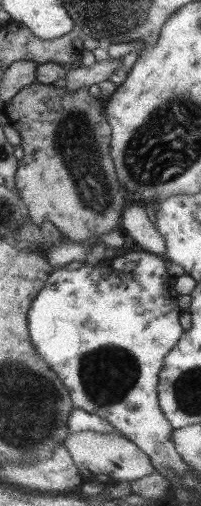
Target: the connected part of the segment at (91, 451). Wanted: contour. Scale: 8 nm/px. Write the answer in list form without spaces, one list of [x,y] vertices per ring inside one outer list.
[[[89,430],[72,433],[65,439],[64,446],[67,447],[67,452],[73,458],[83,483],[131,482],[151,475],[155,471],[149,456],[119,430],[113,433],[97,433]]]

